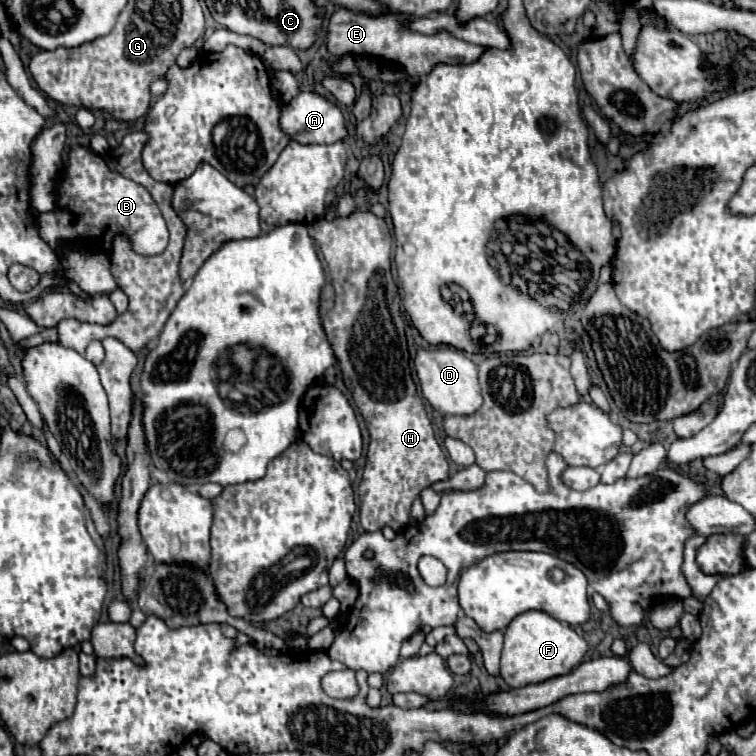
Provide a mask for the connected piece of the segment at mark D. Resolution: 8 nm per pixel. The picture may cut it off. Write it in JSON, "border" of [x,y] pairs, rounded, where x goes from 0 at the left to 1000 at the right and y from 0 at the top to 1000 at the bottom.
{"border":[[[601,460],[553,463],[550,489],[561,526],[585,550],[624,550],[638,537],[638,521],[632,508],[632,484],[616,474],[614,466]]]}

